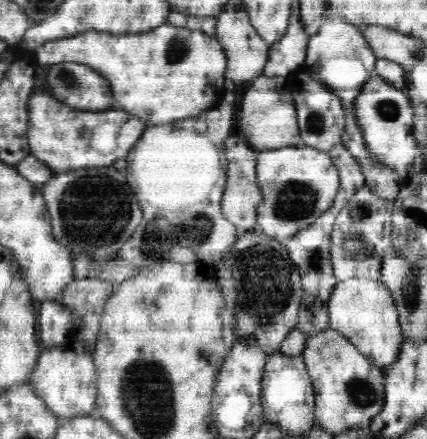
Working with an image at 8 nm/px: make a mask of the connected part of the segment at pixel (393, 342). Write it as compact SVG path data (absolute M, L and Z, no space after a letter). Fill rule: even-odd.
M374 280L339 281L330 295L329 328L345 336L374 366L388 368L400 355L402 333L390 290Z

